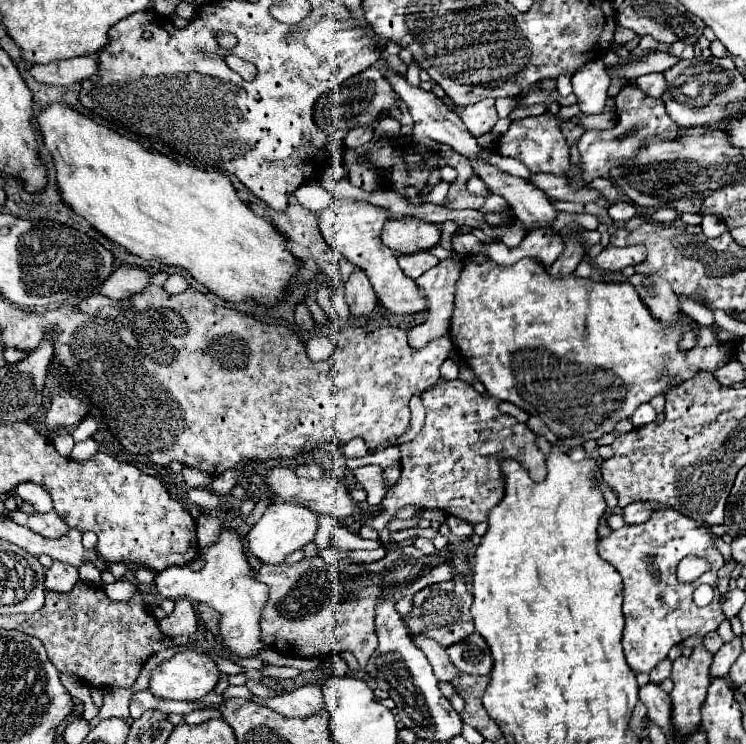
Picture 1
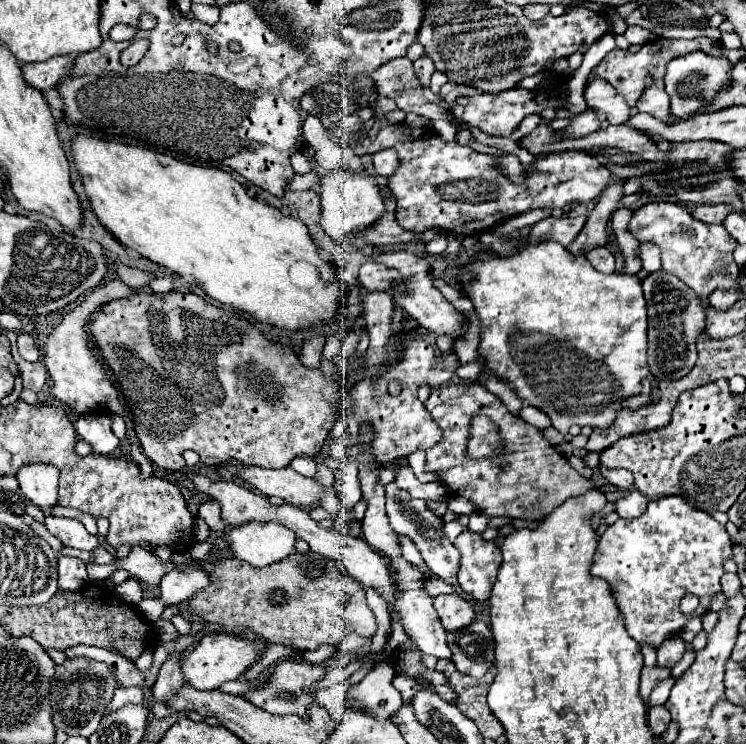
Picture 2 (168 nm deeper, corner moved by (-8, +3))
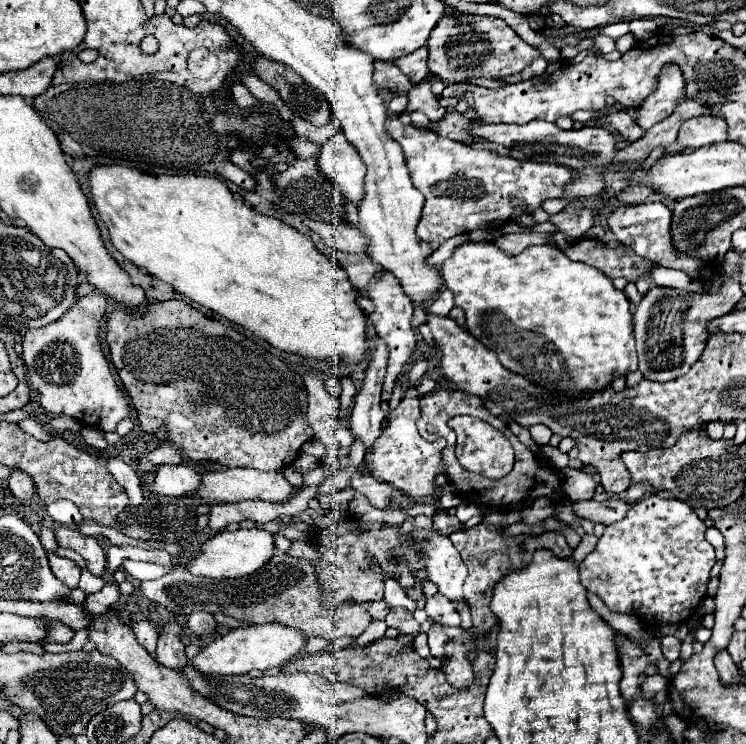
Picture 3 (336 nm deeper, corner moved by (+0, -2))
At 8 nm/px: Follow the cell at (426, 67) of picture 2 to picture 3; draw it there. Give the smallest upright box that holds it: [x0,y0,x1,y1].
[408,80,446,120]

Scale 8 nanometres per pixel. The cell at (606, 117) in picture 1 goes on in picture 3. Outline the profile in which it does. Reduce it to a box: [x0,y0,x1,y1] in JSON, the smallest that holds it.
[678,116,726,148]

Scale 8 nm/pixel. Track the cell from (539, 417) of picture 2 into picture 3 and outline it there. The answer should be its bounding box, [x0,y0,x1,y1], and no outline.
[530,426,552,446]

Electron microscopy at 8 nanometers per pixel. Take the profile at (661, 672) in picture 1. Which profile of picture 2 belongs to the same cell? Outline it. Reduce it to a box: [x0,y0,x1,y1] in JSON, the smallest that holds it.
[658,635,686,669]

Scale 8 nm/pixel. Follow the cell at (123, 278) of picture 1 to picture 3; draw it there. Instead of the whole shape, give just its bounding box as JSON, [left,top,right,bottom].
[22,294,132,432]

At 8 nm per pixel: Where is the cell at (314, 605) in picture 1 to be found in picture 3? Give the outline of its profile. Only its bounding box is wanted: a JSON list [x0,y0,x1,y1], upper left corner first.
[140,554,372,640]

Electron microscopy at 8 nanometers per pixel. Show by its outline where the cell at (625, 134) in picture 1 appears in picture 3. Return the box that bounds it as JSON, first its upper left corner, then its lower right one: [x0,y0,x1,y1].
[386,118,572,244]

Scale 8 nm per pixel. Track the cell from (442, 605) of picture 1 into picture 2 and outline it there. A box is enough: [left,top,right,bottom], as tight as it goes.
[434,593,476,633]

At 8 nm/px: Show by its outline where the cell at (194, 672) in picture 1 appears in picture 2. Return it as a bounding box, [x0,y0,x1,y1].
[182,633,260,691]

